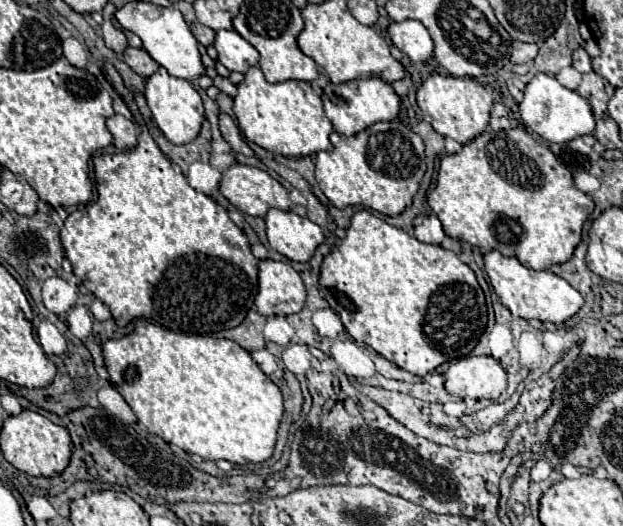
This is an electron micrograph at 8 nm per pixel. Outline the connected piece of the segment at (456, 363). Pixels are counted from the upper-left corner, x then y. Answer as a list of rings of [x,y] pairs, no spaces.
[[[467,356],[449,362],[445,390],[451,396],[473,400],[497,400],[507,388],[507,374],[491,356]]]

